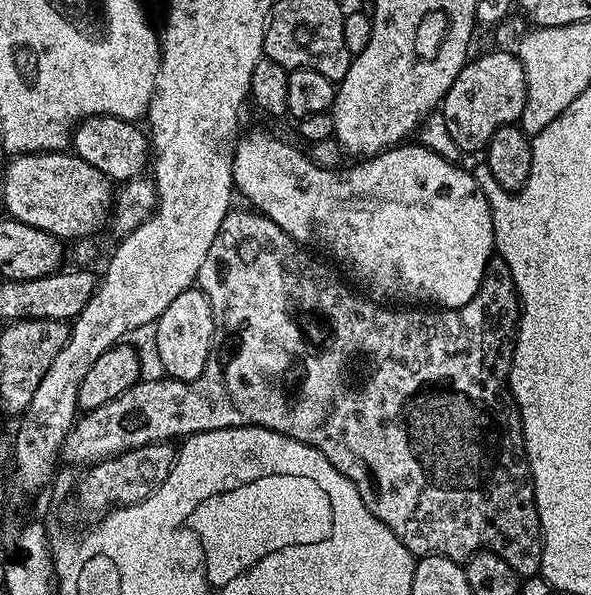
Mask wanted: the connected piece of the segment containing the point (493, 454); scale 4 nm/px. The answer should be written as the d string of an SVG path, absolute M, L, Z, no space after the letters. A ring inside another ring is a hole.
M230 209L226 213L217 236L203 257L203 265L199 265L196 286L207 297L213 310L213 349L203 373L190 383L180 383L168 377L145 377L119 397L107 401L107 405L99 405L99 409L84 412L63 441L61 459L69 463L92 465L102 463L104 459L115 459L125 451L139 449L143 445L177 441L182 437L198 435L201 431L228 427L266 427L319 449L319 453L323 453L323 457L327 457L327 461L331 461L331 465L335 465L335 469L339 469L339 473L343 473L351 485L355 485L363 505L367 505L367 509L371 509L371 513L375 513L375 517L379 517L379 521L383 521L383 525L387 525L387 529L399 537L402 548L410 556L442 555L448 559L464 561L470 559L476 551L494 551L503 557L503 561L507 561L507 565L511 565L511 569L515 569L517 576L538 574L541 569L539 513L535 505L531 469L525 456L521 415L509 393L513 343L517 339L517 317L521 314L521 300L517 298L517 286L511 277L511 269L507 269L500 257L490 259L475 297L462 307L392 311L389 308L392 306L378 305L372 298L364 294L356 295L351 288L344 287L319 260L312 259L305 252L308 250L302 244L283 233L275 221L252 209L244 210Z

